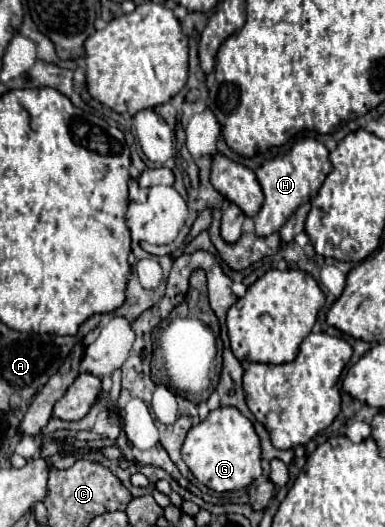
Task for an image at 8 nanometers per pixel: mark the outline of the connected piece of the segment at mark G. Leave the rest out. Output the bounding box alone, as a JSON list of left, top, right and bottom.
[183,406,261,492]

